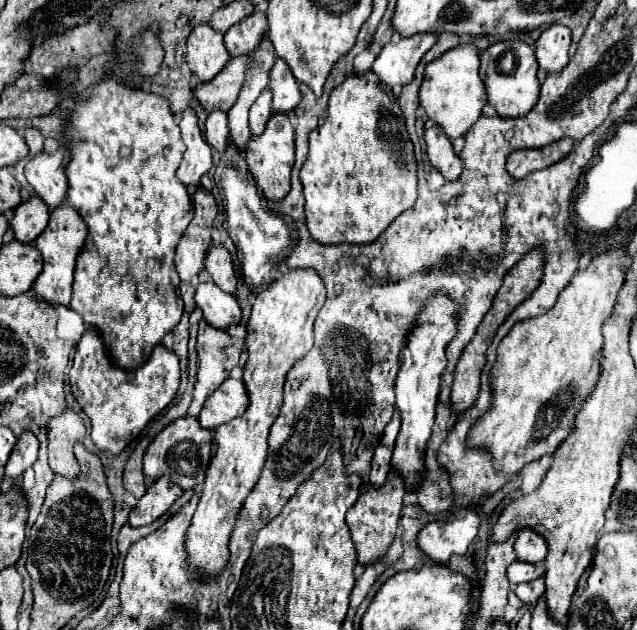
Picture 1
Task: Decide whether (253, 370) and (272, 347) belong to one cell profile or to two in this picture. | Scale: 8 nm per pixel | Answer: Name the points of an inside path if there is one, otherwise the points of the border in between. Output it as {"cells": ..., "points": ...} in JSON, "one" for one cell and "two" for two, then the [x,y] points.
{"cells":"one","points":[[260,359]]}

